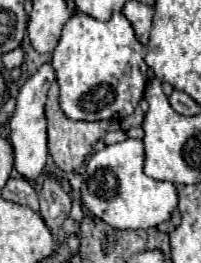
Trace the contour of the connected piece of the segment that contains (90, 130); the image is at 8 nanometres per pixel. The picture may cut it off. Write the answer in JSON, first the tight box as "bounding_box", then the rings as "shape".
{"bounding_box":[46,83,120,171],"shape":[[[52,83],[48,89],[48,99],[46,99],[46,121],[48,121],[48,153],[52,155],[54,163],[58,169],[62,171],[76,171],[88,153],[92,153],[94,145],[112,129],[120,129],[120,125],[116,121],[96,121],[96,123],[88,123],[88,121],[72,121],[68,119],[58,105],[58,85]]]}

